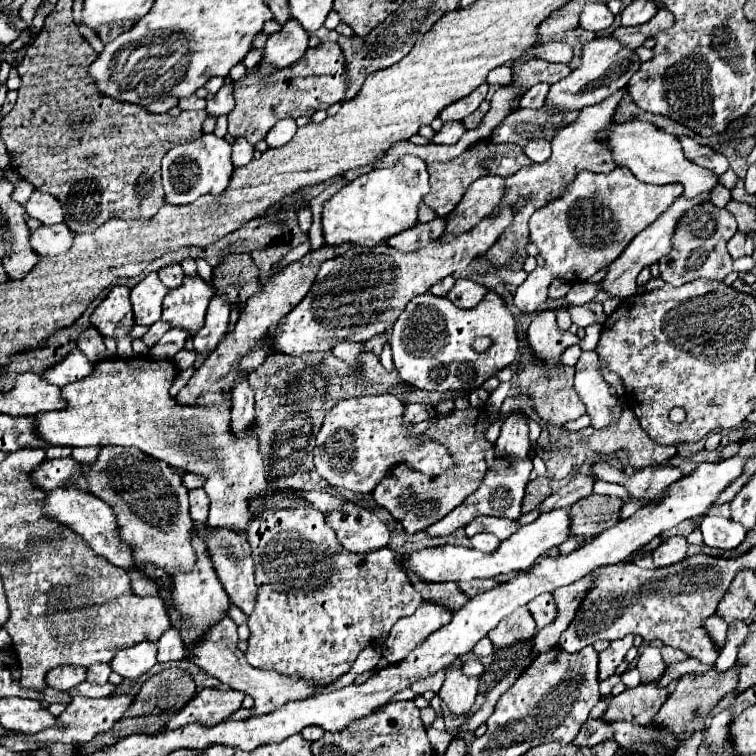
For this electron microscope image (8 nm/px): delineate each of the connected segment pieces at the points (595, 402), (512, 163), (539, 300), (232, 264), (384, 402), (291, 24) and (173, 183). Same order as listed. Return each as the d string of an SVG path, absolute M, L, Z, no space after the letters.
M583 353L575 365L575 377L573 387L581 401L587 407L587 413L591 417L591 425L595 429L603 429L621 413L619 399L609 393L609 385L601 377L599 359L595 353Z
M481 141L479 145L473 145L471 149L467 149L461 157L447 161L447 163L429 163L427 171L429 171L429 183L431 183L431 191L423 197L425 205L429 205L437 215L449 215L457 203L461 201L463 193L467 191L467 187L483 177L483 175L503 175L503 177L511 177L515 175L521 167L529 165L531 159L525 157L523 149L519 145L497 145L491 141Z
M615 167L609 175L589 171L579 173L571 183L571 189L567 187L559 199L537 209L529 219L529 239L537 245L545 263L537 265L517 287L513 295L515 307L519 311L537 311L547 301L547 287L555 279L577 283L593 277L601 267L613 263L631 239L653 223L681 193L683 187L679 187L679 183L641 183L627 167Z
M229 253L213 269L215 293L225 293L229 303L245 303L259 291L259 271L247 253Z
M365 395L365 397L351 397L351 399L339 399L325 415L325 421L317 433L315 439L315 469L331 487L343 487L355 493L371 493L379 479L383 479L395 463L407 463L413 469L419 469L421 473L427 473L431 477L439 475L443 469L451 467L451 457L447 455L447 449L425 439L419 443L421 435L407 437L411 427L401 427L405 405L399 401L397 395Z
M289 19L279 33L269 35L259 65L273 65L277 69L289 67L303 57L303 51L309 47L307 39L307 31L299 27L295 19Z
M205 133L191 143L167 151L161 161L161 171L163 171L163 189L167 203L185 205L185 203L193 203L197 197L205 193L221 195L233 171L231 145L225 139L219 139L215 133Z

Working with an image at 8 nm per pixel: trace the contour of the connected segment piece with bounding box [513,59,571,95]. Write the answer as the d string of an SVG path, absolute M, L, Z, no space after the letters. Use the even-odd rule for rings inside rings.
M527 59L513 67L513 83L521 85L521 93L527 91L527 87L533 87L535 83L555 83L569 75L569 65L563 63L547 63L541 59Z

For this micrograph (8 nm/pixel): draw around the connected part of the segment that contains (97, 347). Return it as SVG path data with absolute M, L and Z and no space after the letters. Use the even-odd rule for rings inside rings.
M89 327L85 329L79 339L77 339L77 349L91 361L91 363L97 363L99 359L107 357L107 349L105 349L105 343L103 343L103 335L95 329L95 327Z

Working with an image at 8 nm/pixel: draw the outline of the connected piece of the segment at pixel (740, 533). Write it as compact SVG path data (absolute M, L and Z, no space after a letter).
M707 515L699 525L705 545L719 547L719 549L735 549L745 539L745 529L727 519L727 517L711 517Z

